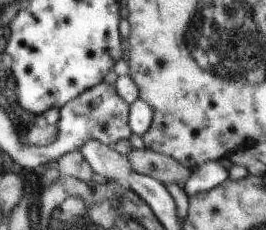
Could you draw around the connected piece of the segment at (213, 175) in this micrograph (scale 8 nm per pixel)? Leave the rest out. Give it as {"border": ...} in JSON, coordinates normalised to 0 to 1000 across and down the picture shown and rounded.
{"border":[[[782,696],[711,739],[688,817],[703,852],[782,830],[857,774],[857,739],[820,696]]]}

